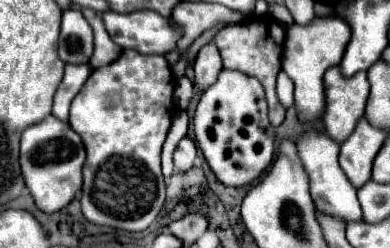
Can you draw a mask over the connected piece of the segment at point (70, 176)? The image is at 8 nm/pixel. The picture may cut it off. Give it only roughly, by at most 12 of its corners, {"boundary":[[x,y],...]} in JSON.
{"boundary":[[53,114],[21,134],[21,176],[45,214],[81,190],[85,146]]}

